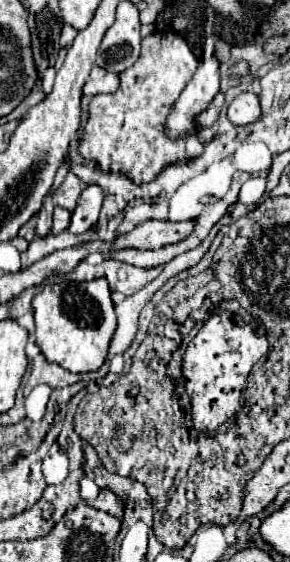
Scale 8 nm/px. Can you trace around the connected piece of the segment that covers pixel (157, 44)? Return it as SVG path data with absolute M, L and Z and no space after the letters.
M154 33L144 37L138 61L120 73L118 91L92 99L80 155L96 161L104 171L124 171L134 183L148 183L166 165L186 159L186 139L168 139L164 121L192 76L192 51L180 35Z

